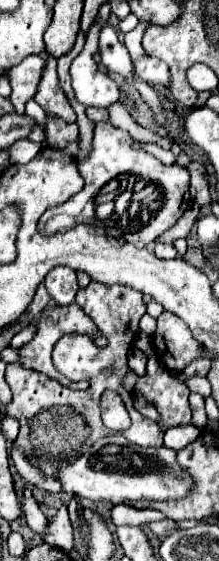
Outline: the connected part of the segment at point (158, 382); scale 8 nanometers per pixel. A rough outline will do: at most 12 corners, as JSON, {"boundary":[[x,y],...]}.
{"boundary":[[146,372],[136,392],[162,430],[190,424],[190,390],[168,372]]}

